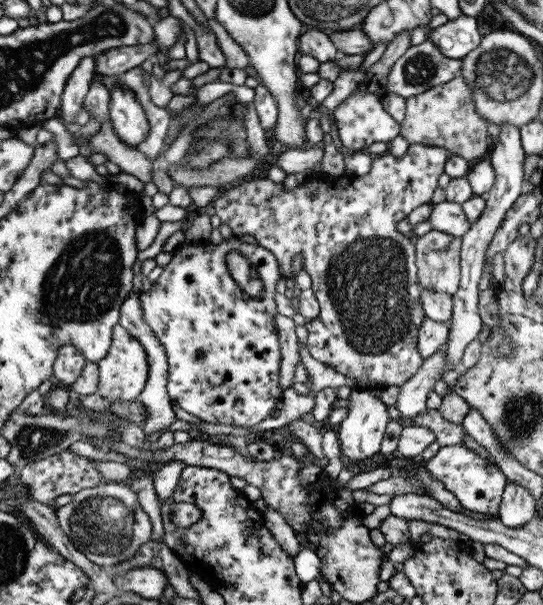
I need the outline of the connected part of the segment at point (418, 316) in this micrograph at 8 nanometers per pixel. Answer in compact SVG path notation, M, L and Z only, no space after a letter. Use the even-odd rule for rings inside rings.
M410 144L407 151L401 158L395 158L391 154L386 154L380 158L372 160L372 166L365 175L345 174L340 177L333 177L320 172L311 172L309 176L305 176L303 183L291 191L284 191L281 183L275 184L266 177L262 180L253 180L251 182L233 183L229 187L225 187L219 198L214 200L214 212L223 224L227 224L231 229L232 235L252 236L257 241L256 246L268 250L275 257L281 270L281 276L289 279L290 262L294 256L300 254L302 256L301 268L310 276L310 292L318 302L318 315L313 320L306 321L304 327L307 330L306 349L311 358L330 366L339 374L348 376L355 380L353 388L364 388L376 390L380 386L396 386L400 387L405 384L411 375L419 368L422 358L416 347L417 331L421 321L424 319L424 312L419 302L418 276L416 275L416 264L414 261L414 247L406 234L395 231L395 224L399 220L403 220L417 206L430 202L431 194L436 189L436 180L444 172L445 159L449 156L443 148L423 146L423 144Z

